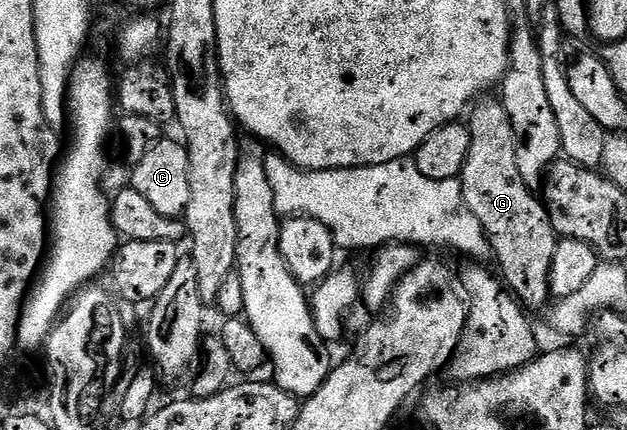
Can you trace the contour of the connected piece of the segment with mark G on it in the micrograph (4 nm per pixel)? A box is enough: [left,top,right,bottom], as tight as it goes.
[460,98,559,308]

